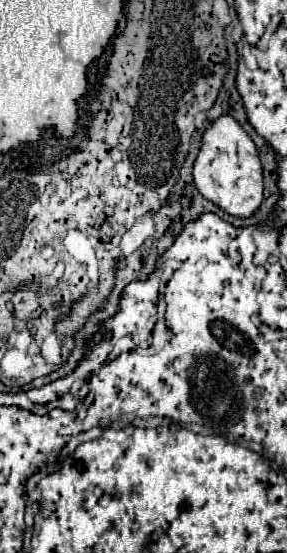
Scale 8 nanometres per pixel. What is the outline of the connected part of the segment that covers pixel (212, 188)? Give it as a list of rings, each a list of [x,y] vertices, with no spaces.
[[[221,116],[203,134],[203,146],[193,166],[197,190],[235,218],[253,216],[263,202],[263,174],[259,152],[249,134],[231,116]]]

